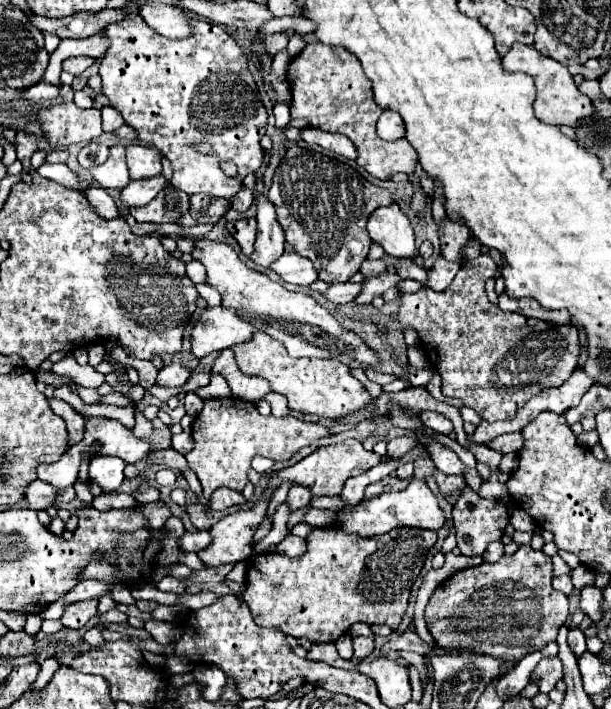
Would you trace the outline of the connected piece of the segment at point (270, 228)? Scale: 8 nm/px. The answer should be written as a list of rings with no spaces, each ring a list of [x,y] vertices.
[[[266,197],[258,199],[256,219],[258,219],[258,233],[256,233],[254,253],[250,255],[250,259],[260,267],[268,267],[284,253],[284,231],[278,225],[274,207]]]

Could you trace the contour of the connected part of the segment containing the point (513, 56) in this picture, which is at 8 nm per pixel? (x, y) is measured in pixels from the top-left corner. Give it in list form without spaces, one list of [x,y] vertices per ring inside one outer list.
[[[516,43],[504,57],[502,57],[502,65],[508,71],[524,71],[528,75],[532,75],[534,85],[536,85],[536,101],[534,101],[534,113],[540,121],[548,123],[548,125],[568,125],[568,127],[578,127],[586,117],[590,117],[594,113],[594,107],[590,103],[590,99],[586,95],[582,95],[568,71],[568,67],[564,67],[562,63],[550,59],[550,57],[542,57],[534,47],[528,45],[520,45]]]

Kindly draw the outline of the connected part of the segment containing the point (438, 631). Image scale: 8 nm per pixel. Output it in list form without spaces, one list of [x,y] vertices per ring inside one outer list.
[[[520,545],[514,555],[504,555],[496,563],[480,563],[470,569],[456,571],[432,595],[426,607],[426,623],[434,641],[444,649],[470,649],[482,655],[496,655],[508,663],[520,661],[524,655],[544,649],[556,639],[558,629],[568,619],[568,597],[552,587],[552,559],[544,551]]]

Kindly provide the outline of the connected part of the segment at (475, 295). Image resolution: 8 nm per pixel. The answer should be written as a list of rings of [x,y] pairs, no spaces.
[[[490,255],[464,261],[456,273],[452,285],[446,291],[432,291],[422,287],[416,293],[402,295],[400,321],[408,321],[414,327],[431,365],[441,376],[441,392],[446,397],[460,399],[466,407],[482,415],[484,421],[494,423],[498,419],[514,419],[518,407],[522,407],[532,395],[538,395],[546,387],[560,387],[578,367],[580,341],[578,327],[572,323],[550,323],[520,313],[506,313],[498,305],[492,305],[486,297],[484,283],[494,277],[498,265]]]

